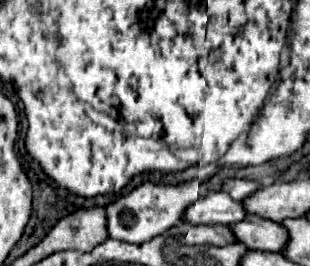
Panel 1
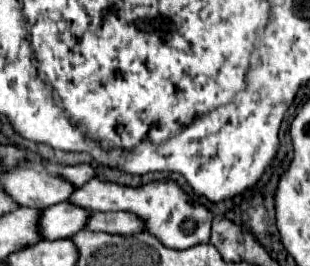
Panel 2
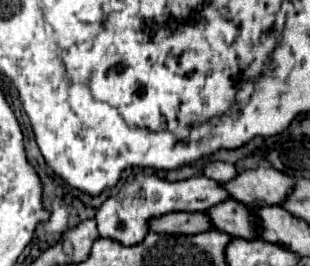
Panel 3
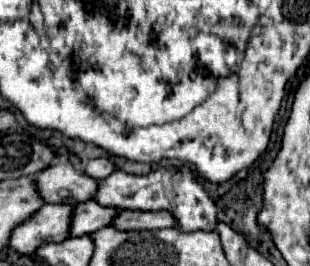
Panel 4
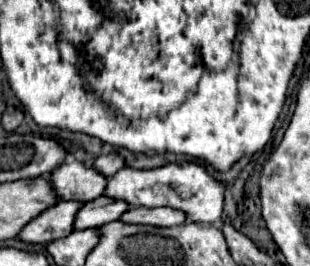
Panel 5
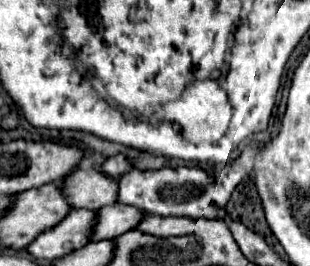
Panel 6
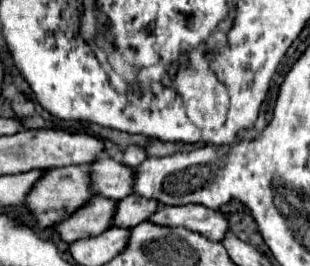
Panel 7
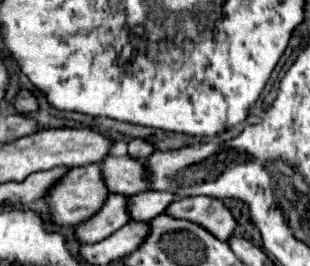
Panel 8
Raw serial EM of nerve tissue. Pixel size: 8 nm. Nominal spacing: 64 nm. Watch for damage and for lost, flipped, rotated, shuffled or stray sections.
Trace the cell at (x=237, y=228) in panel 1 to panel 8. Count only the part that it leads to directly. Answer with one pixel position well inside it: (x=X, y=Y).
(x=146, y=207)

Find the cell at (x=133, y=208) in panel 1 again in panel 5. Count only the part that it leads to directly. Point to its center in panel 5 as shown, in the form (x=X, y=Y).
(x=182, y=186)

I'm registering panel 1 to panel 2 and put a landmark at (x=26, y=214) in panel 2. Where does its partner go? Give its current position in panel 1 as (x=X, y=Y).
(x=280, y=225)

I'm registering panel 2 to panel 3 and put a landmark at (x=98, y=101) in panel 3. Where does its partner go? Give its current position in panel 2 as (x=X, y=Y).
(x=213, y=101)

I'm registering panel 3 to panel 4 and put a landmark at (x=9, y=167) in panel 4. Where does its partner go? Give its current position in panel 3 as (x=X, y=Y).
(x=297, y=166)

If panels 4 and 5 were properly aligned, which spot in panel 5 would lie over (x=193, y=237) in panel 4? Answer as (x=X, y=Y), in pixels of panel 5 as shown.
(x=194, y=236)

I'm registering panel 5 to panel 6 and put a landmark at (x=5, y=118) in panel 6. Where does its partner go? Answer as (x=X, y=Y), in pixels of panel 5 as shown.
(x=16, y=114)

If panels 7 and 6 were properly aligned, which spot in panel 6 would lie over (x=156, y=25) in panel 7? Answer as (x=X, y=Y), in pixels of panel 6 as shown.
(x=154, y=41)

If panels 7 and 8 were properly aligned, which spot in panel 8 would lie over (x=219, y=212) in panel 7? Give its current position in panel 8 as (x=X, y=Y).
(x=221, y=206)

